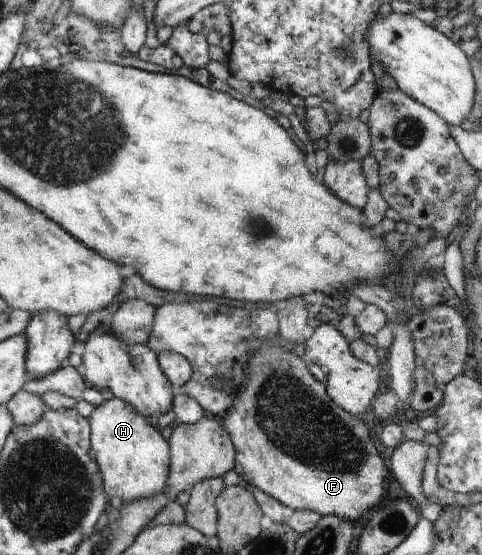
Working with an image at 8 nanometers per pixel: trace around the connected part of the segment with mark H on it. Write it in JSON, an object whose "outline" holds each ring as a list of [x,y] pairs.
{"outline":[[[112,397],[104,400],[103,404],[96,406],[89,417],[92,423],[92,445],[95,457],[103,474],[103,485],[109,498],[119,496],[125,501],[137,500],[140,498],[154,497],[157,493],[164,491],[168,480],[169,470],[169,445],[161,432],[147,422],[145,415],[136,411],[128,402],[123,399]]]}

